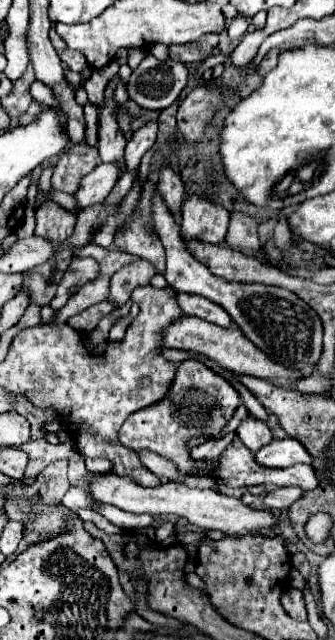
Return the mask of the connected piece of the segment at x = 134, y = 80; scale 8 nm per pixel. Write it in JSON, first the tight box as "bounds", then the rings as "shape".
{"bounds":[127,54,189,110],"shape":[[[147,54],[147,58],[133,70],[131,80],[127,82],[127,92],[141,108],[165,110],[179,98],[187,80],[189,70],[183,62],[171,58],[157,60]]]}

